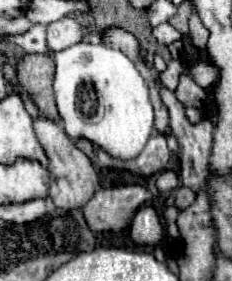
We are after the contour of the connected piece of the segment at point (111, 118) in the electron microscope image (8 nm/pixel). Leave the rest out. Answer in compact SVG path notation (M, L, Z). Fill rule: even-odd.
M80 41L78 45L66 47L58 53L52 53L56 61L56 77L54 77L54 93L60 117L64 121L66 135L70 139L88 139L102 149L106 149L112 157L118 159L134 159L150 139L154 129L154 113L148 97L148 83L136 69L136 65L118 49L106 45L92 45ZM86 79L94 87L98 97L96 111L92 115L82 113L80 109L80 89Z

